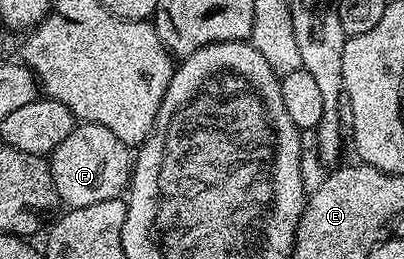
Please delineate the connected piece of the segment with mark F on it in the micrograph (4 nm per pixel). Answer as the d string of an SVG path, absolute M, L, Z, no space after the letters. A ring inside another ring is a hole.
M76 123L75 129L51 152L49 157L51 173L53 174L53 186L57 190L60 201L68 209L81 206L93 206L93 202L105 202L106 200L118 200L128 191L131 183L131 170L133 167L133 152L128 144L121 142L113 130L105 130L105 126L96 124Z

